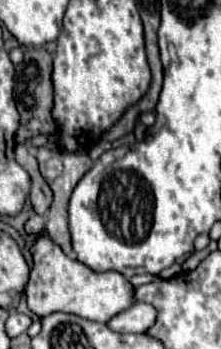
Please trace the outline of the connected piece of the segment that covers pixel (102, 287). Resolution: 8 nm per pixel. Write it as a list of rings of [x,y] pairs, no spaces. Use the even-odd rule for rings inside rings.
[[[39,236],[33,246],[33,268],[25,290],[29,310],[39,318],[53,312],[69,312],[93,322],[109,322],[135,302],[135,286],[119,272],[93,272],[63,254],[49,236]]]

